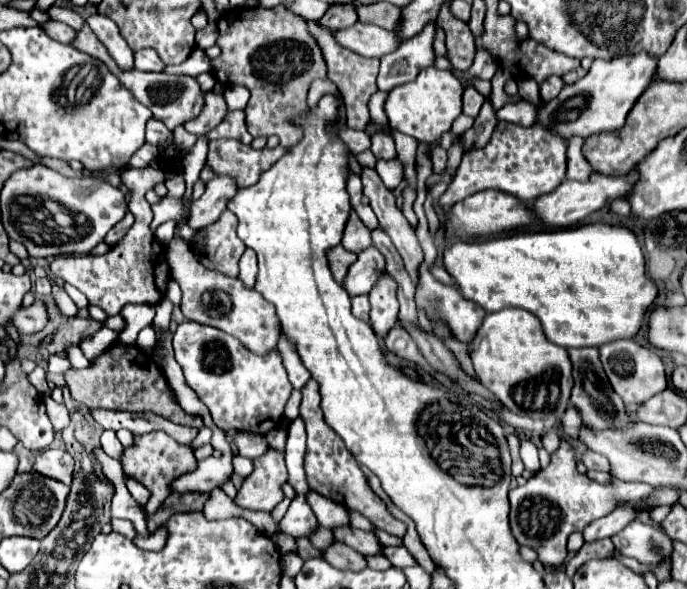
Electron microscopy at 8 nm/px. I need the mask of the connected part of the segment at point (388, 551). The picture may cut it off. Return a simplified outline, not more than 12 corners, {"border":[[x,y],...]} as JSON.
{"border":[[404,545],[384,547],[394,567],[412,567],[416,559]]}

